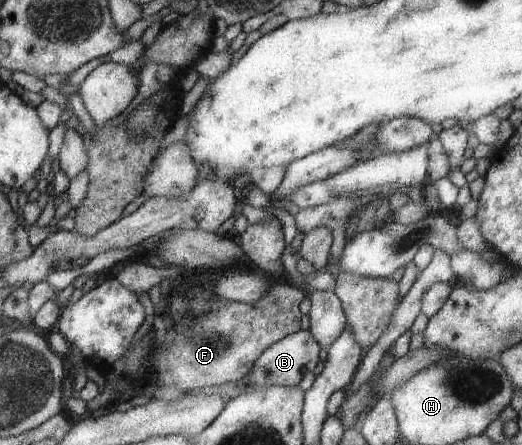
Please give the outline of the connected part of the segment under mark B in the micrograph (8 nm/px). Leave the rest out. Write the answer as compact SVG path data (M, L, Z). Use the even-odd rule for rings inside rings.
M299 329L297 332L285 335L261 351L261 354L253 361L251 368L242 376L245 387L243 393L250 393L255 389L264 389L273 385L280 387L297 385L306 372L312 372L315 368L315 364L319 360L319 350L321 347L309 331Z

